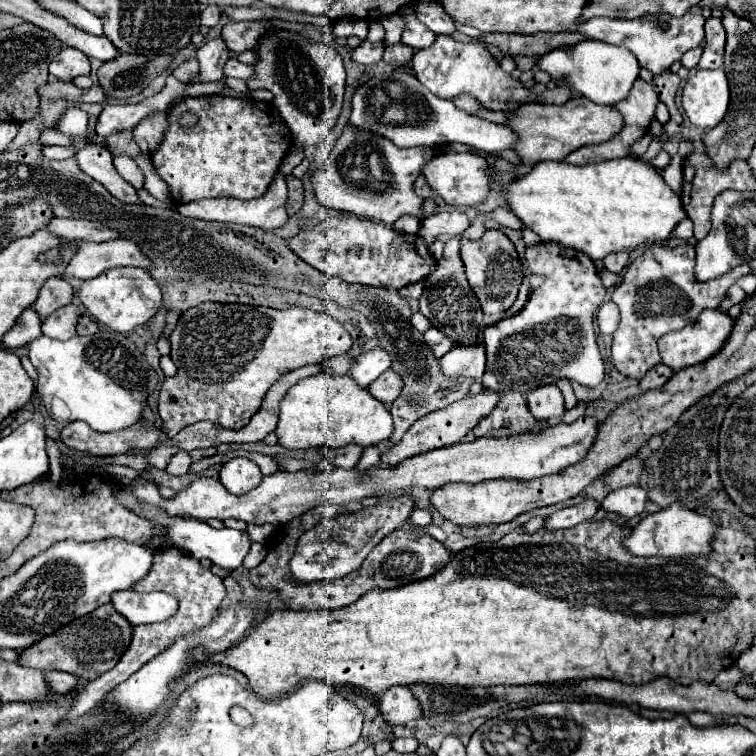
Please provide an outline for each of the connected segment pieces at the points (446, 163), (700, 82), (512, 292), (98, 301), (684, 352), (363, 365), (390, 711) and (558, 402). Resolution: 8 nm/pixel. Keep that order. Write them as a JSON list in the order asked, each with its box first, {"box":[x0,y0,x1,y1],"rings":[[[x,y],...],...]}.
[{"box":[422,153,490,207],"rings":[[[442,153],[424,163],[422,175],[426,177],[434,195],[442,197],[452,207],[474,207],[482,203],[490,191],[490,177],[484,173],[486,159],[472,153]]]},{"box":[682,69,730,129],"rings":[[[724,69],[716,71],[696,71],[692,79],[688,77],[684,85],[682,105],[684,113],[700,129],[716,127],[730,103],[730,87]]]},{"box":[460,229,524,313],"rings":[[[488,229],[478,241],[462,239],[460,255],[462,255],[468,283],[470,283],[472,291],[476,293],[476,297],[482,305],[482,311],[484,313],[504,313],[506,309],[510,309],[512,303],[516,301],[520,283],[524,279],[522,263],[518,259],[514,243],[502,231]]]},{"box":[78,267,162,333],"rings":[[[138,267],[108,269],[100,273],[98,277],[84,281],[78,289],[78,297],[96,321],[120,333],[128,333],[134,327],[144,325],[146,321],[154,317],[154,313],[162,305],[162,293],[160,293],[158,283],[150,277],[146,269],[138,269]]]},{"box":[658,309,736,371],"rings":[[[706,309],[698,317],[698,321],[694,321],[692,325],[686,325],[684,329],[680,329],[676,333],[668,333],[668,335],[664,335],[658,341],[658,349],[660,349],[662,363],[668,365],[668,367],[672,367],[674,371],[684,369],[684,367],[690,367],[690,365],[704,363],[706,359],[714,357],[724,347],[724,343],[728,341],[730,333],[734,329],[734,323],[736,323],[736,319],[732,319],[724,311],[720,311],[720,309]]]},{"box":[350,347,392,387],"rings":[[[376,347],[368,353],[362,353],[358,359],[356,359],[356,365],[350,367],[350,377],[362,385],[362,387],[368,387],[376,377],[380,377],[388,367],[392,365],[392,357],[382,349],[382,347]]]},{"box":[378,687,420,725],"rings":[[[392,687],[380,697],[378,705],[384,719],[392,725],[402,725],[420,717],[420,701],[412,697],[408,687]]]},{"box":[528,385,566,419],"rings":[[[544,385],[528,393],[528,407],[536,419],[562,417],[566,413],[564,397],[556,385]]]}]

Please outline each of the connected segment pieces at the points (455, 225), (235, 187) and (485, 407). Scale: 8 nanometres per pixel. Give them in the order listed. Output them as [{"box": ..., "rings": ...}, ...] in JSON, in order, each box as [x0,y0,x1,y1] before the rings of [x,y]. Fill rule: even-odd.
[{"box":[418,209,470,245],"rings":[[[454,209],[454,211],[440,211],[436,215],[426,217],[420,223],[418,235],[426,241],[426,245],[432,245],[440,235],[462,235],[462,231],[470,225],[468,217],[464,215],[462,209]]]},{"box":[152,97,294,205],"rings":[[[186,97],[168,111],[170,129],[160,143],[160,147],[152,153],[152,165],[156,167],[158,175],[168,183],[170,199],[176,205],[190,203],[196,199],[206,197],[236,197],[236,199],[256,199],[266,193],[270,187],[282,159],[292,149],[294,137],[288,125],[280,117],[278,109],[272,103],[252,101],[252,99],[238,99],[238,97]],[[184,113],[196,113],[198,121],[192,127],[182,127],[178,121]]]},{"box":[382,391,500,467],"rings":[[[482,391],[474,397],[464,397],[456,403],[452,403],[450,407],[444,407],[444,409],[438,409],[434,413],[428,413],[424,417],[420,417],[408,431],[406,435],[402,437],[402,441],[394,447],[390,447],[388,451],[382,453],[382,461],[388,463],[390,467],[402,463],[404,459],[408,457],[414,457],[414,455],[420,455],[420,453],[426,453],[426,451],[432,451],[432,449],[440,449],[444,445],[454,445],[454,443],[460,443],[462,437],[466,433],[470,433],[478,421],[482,417],[486,417],[488,413],[492,413],[492,409],[496,407],[496,403],[500,401],[500,395],[498,393],[492,393],[492,391]]]}]

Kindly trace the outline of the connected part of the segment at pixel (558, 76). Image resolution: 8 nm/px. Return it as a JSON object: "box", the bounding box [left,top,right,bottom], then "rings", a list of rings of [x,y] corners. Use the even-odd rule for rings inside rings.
{"box":[536,39,640,105],"rings":[[[586,39],[576,45],[554,49],[542,55],[542,59],[538,59],[536,65],[542,71],[546,71],[558,85],[564,85],[566,81],[574,91],[598,105],[616,105],[624,97],[628,97],[640,71],[636,57],[632,57],[628,49],[614,47],[596,39]]]}

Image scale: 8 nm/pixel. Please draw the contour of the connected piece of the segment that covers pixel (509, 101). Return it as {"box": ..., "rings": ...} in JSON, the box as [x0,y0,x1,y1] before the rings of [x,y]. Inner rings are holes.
{"box":[412,35,570,111],"rings":[[[436,35],[436,41],[428,49],[416,51],[412,59],[414,75],[422,85],[426,85],[434,95],[442,99],[452,99],[460,93],[472,93],[478,101],[482,101],[486,107],[496,111],[512,111],[520,103],[540,101],[540,103],[566,103],[570,99],[570,87],[556,87],[554,91],[544,91],[540,95],[534,95],[530,89],[526,89],[518,79],[512,79],[512,75],[504,73],[500,63],[490,55],[490,51],[480,43],[460,43],[454,41],[450,35]]]}

